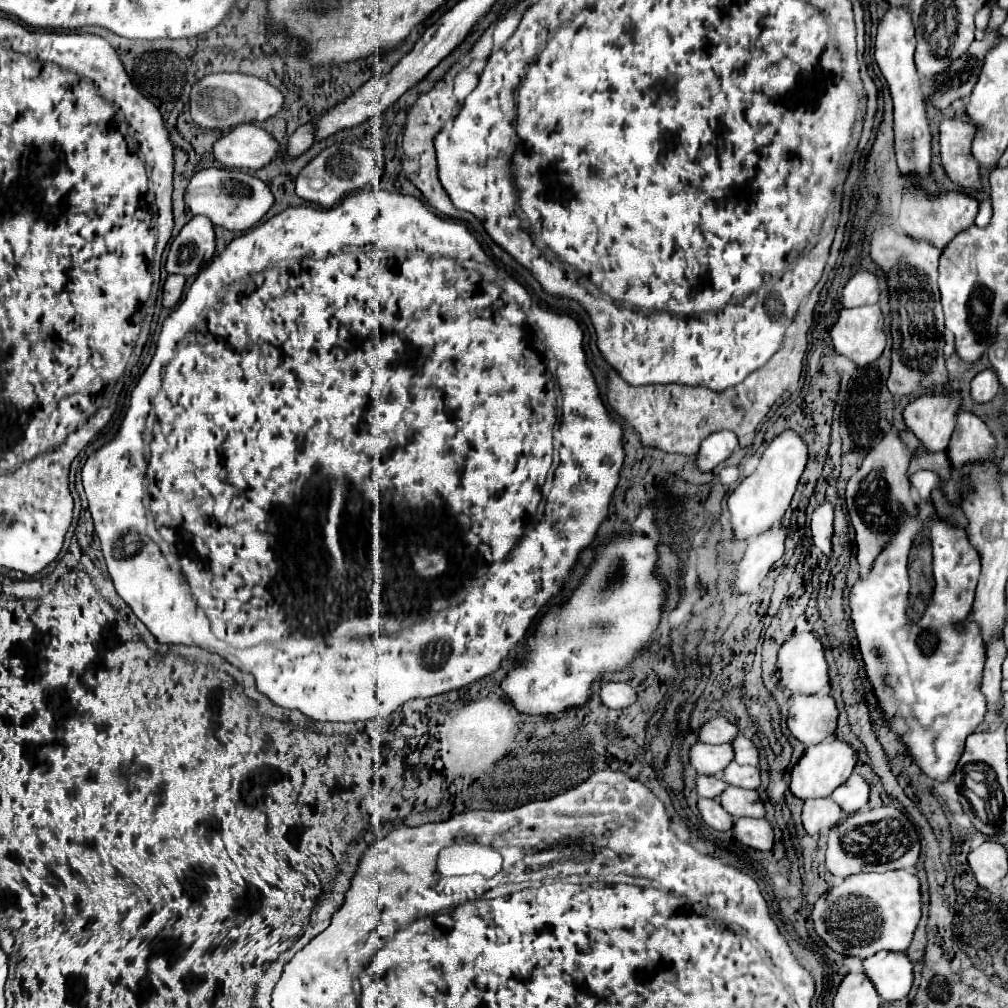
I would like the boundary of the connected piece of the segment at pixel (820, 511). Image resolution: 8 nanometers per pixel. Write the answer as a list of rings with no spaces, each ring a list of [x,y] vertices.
[[[822,503],[812,513],[812,539],[814,545],[826,555],[832,555],[832,533],[834,533],[834,509],[830,503]]]

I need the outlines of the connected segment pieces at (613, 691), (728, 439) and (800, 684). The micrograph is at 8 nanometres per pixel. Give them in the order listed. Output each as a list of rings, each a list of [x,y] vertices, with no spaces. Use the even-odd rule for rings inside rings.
[[[604,683],[600,697],[602,697],[602,703],[610,709],[630,707],[638,699],[636,689],[632,689],[628,683]]]
[[[732,431],[712,433],[708,439],[702,441],[702,447],[698,453],[698,469],[712,471],[716,465],[726,461],[736,447],[738,447],[738,437]]]
[[[804,633],[788,639],[778,653],[778,675],[786,689],[804,695],[828,689],[828,661],[826,647],[814,633]]]

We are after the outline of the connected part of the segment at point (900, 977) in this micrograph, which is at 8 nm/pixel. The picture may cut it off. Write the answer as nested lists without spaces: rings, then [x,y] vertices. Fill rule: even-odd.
[[[878,951],[864,961],[864,971],[884,1001],[904,999],[914,983],[914,963],[906,953]]]

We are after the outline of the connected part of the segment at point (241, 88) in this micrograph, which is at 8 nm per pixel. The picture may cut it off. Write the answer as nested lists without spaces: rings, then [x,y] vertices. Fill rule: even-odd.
[[[216,73],[216,75],[206,75],[202,81],[198,81],[192,87],[190,107],[192,107],[192,119],[198,125],[210,129],[232,129],[242,123],[268,121],[284,107],[284,95],[268,81],[254,75]]]

